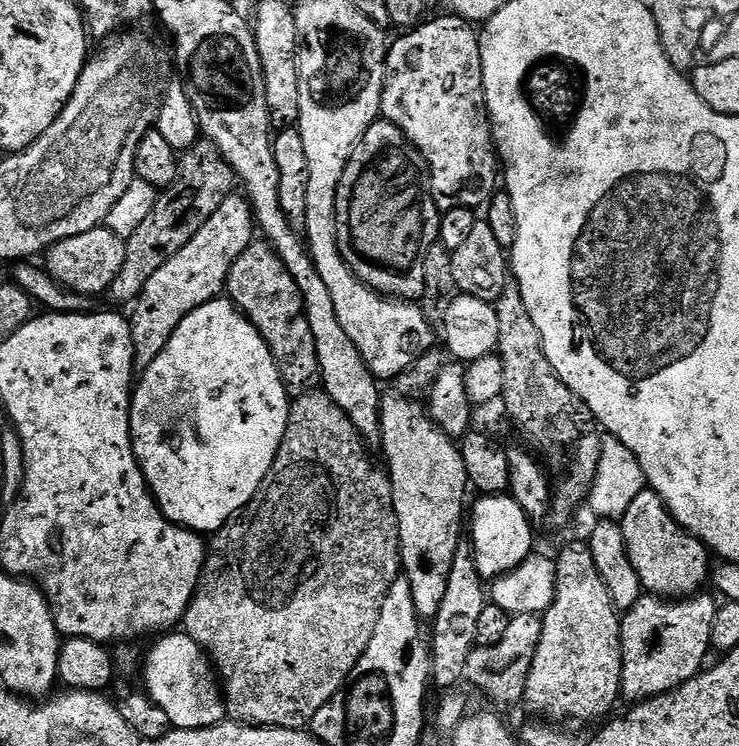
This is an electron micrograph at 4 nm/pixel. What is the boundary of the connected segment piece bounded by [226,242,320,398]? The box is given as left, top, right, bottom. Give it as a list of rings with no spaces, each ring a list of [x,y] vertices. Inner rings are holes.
[[[253,242],[233,262],[226,296],[258,329],[266,346],[270,346],[289,397],[295,398],[313,391],[320,384],[320,363],[318,350],[314,346],[314,334],[310,330],[310,322],[304,316],[302,294],[290,270],[286,270],[282,258],[272,249],[271,244]]]

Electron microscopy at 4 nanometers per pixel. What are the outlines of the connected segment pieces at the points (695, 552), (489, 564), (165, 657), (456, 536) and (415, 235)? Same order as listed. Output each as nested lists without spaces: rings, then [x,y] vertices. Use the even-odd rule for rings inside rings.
[[[645,490],[630,502],[623,520],[619,521],[620,528],[626,534],[626,550],[630,554],[630,562],[634,562],[634,570],[640,579],[640,585],[645,593],[665,598],[687,598],[695,596],[701,591],[704,579],[709,579],[708,559],[710,553],[704,543],[677,522],[668,512],[666,502],[657,492]]]
[[[481,495],[480,501],[470,508],[470,543],[476,554],[478,574],[486,582],[491,582],[497,576],[513,572],[527,556],[533,555],[532,533],[534,527],[527,520],[522,507],[512,499],[511,495],[498,496]]]
[[[176,631],[157,639],[161,640],[144,664],[143,687],[147,696],[159,708],[166,710],[166,714],[170,714],[173,729],[213,728],[226,716],[226,700],[222,695],[213,661],[206,655],[202,645],[194,642],[194,638],[190,638],[183,631]],[[172,634],[173,636],[168,636]]]
[[[394,390],[389,391],[380,402],[380,444],[384,448],[384,460],[388,479],[392,482],[392,497],[394,498],[394,510],[398,518],[398,528],[400,530],[400,562],[403,575],[410,582],[410,594],[414,598],[414,610],[418,610],[421,621],[431,622],[436,619],[438,610],[442,610],[442,598],[446,595],[446,582],[450,582],[450,566],[454,566],[454,554],[458,546],[462,543],[460,531],[466,528],[466,504],[464,508],[464,499],[470,493],[468,475],[466,474],[466,462],[462,462],[460,445],[451,436],[447,436],[440,427],[432,420],[431,415],[423,403],[419,404],[419,399],[410,396],[400,396]]]
[[[383,118],[375,120],[370,126],[370,130],[366,130],[363,138],[356,143],[354,154],[342,174],[342,182],[338,186],[338,198],[336,199],[336,245],[342,254],[342,258],[350,266],[352,273],[366,287],[374,289],[381,296],[416,302],[424,295],[423,266],[425,265],[428,247],[437,239],[440,217],[442,215],[441,209],[436,207],[436,202],[432,199],[428,181],[429,176],[428,164],[424,160],[424,155],[412,145],[408,135],[401,128],[394,126],[390,121]]]

